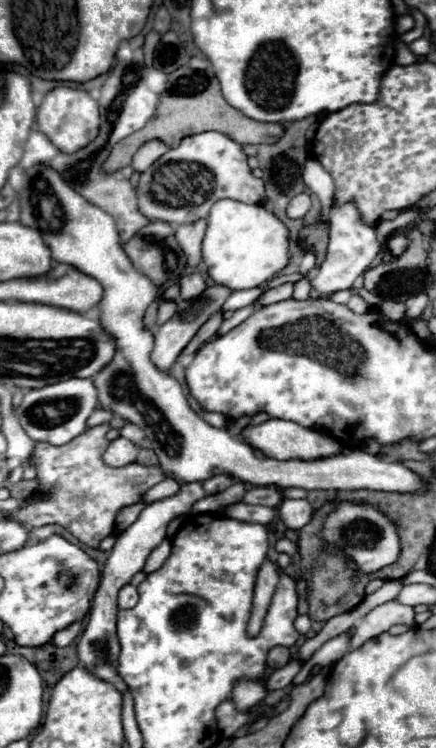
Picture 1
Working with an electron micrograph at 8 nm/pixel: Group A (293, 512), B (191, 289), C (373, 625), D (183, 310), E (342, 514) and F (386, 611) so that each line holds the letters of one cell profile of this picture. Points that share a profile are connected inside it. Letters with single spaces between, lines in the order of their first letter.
A
B
C F
D
E

